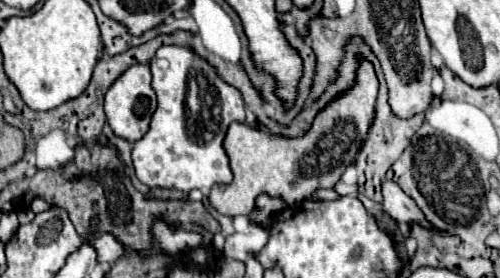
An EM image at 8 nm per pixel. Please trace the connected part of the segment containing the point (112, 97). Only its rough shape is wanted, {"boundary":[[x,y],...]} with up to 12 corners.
{"boundary":[[149,65],[129,67],[105,95],[113,133],[139,141],[157,109]]}

